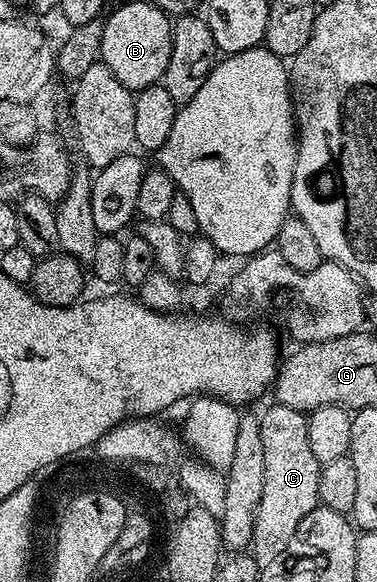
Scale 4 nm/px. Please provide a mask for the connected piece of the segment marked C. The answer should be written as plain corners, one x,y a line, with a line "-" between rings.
276,402
270,404
270,408
266,412
260,413
261,433
263,434
263,466
265,469
263,470
263,494
257,503
251,541
251,555
261,566
276,565
278,563
276,560
292,544
295,544
299,522
303,522
303,518
307,518
307,514
311,514
311,510
318,507
317,495
319,494
319,474
321,473
321,464
315,458
315,453
311,451
311,445
307,442
308,415
299,410
291,410
291,406
283,406

